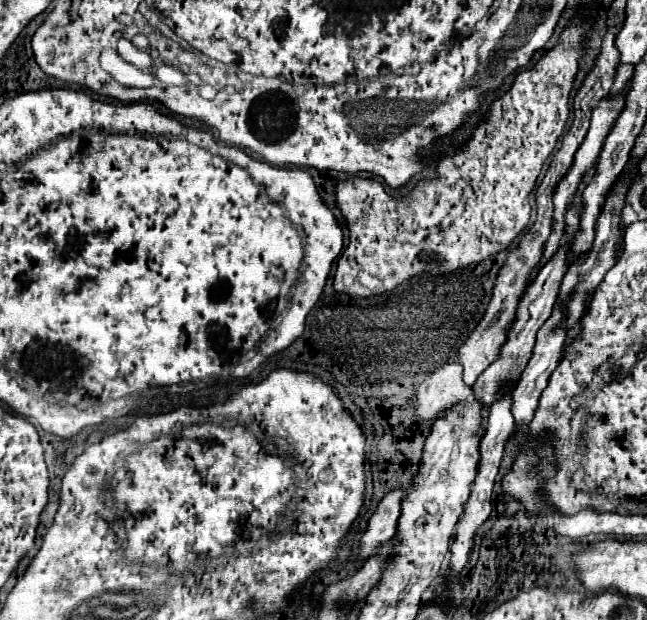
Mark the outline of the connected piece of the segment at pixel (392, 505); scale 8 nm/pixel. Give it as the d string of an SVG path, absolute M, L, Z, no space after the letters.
M398 486L380 500L378 510L372 514L372 518L368 522L368 528L362 534L362 544L360 544L362 562L374 552L374 548L378 548L378 544L382 540L388 540L396 534L398 516L402 512L404 496L406 496L406 488Z

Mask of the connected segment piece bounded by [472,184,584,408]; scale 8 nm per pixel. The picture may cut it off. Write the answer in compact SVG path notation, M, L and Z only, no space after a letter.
M582 184L580 190L574 194L574 200L568 204L568 210L566 210L566 216L564 216L564 222L566 222L564 242L560 244L558 252L554 252L554 256L550 258L550 262L542 268L542 272L538 272L538 276L536 276L534 282L530 284L530 290L522 296L522 302L520 302L518 314L516 314L514 328L510 330L508 342L504 344L498 362L490 364L490 368L486 368L486 372L482 372L482 376L478 376L476 384L472 386L474 396L476 396L478 400L482 400L486 408L490 408L490 404L494 402L494 396L496 396L502 388L510 388L510 384L514 384L514 382L518 380L522 368L526 368L526 360L530 360L530 352L532 352L532 348L534 348L534 340L536 340L538 328L550 318L552 306L554 306L554 302L556 302L556 298L558 298L560 282L562 282L562 278L564 278L564 274L566 274L566 270L568 270L568 268L566 268L566 252L570 252L570 240L574 240L574 236L578 234L580 212L582 212L582 188L584 188L584 184Z

